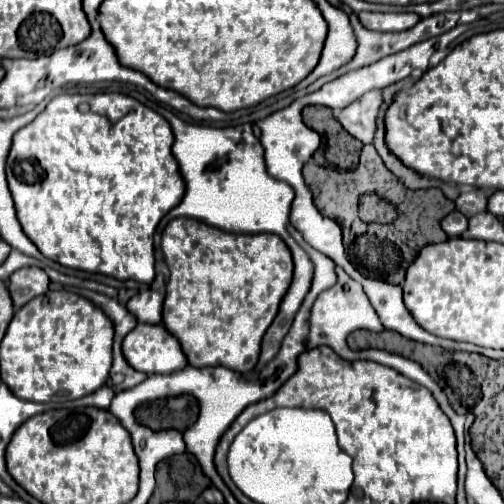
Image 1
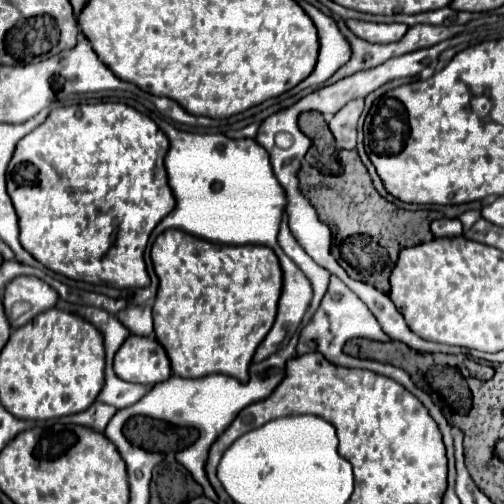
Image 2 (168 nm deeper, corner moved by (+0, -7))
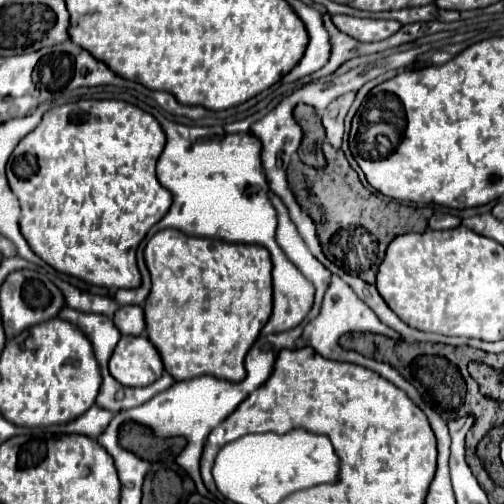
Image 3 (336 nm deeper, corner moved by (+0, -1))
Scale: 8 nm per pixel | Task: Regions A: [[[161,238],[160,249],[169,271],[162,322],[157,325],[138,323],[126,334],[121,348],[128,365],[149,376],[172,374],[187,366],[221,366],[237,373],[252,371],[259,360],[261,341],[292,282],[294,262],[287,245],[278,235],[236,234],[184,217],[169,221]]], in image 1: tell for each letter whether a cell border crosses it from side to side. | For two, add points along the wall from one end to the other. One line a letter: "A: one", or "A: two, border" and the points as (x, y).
A: two, border (161, 324), (177, 338), (188, 365)

